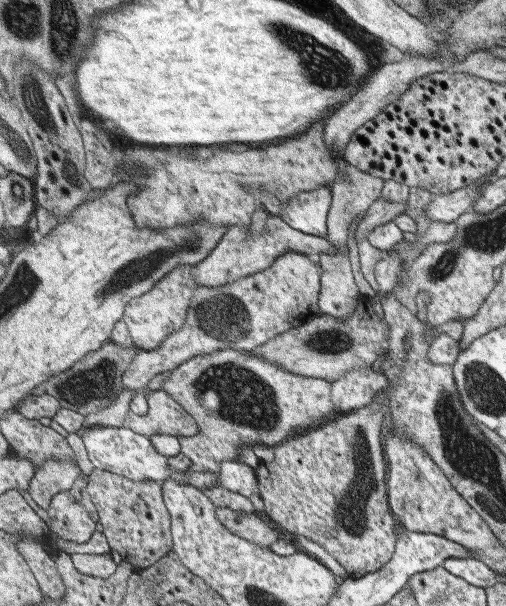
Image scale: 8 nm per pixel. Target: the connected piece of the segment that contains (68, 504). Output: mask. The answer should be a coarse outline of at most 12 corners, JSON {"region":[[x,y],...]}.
{"region":[[29,490],[23,498],[49,524],[48,548],[78,554],[100,522],[71,492],[56,495],[49,511]]}

